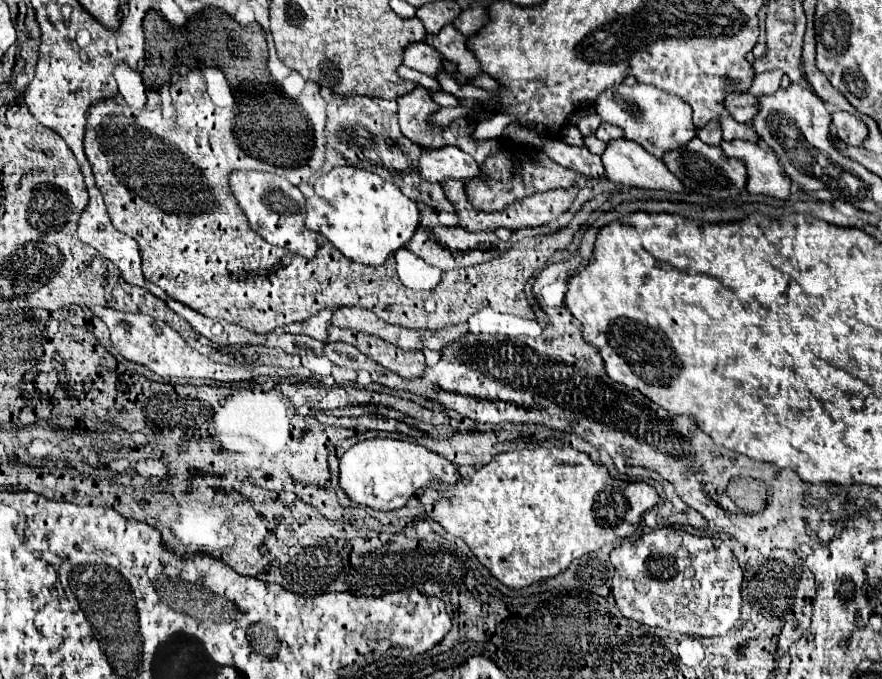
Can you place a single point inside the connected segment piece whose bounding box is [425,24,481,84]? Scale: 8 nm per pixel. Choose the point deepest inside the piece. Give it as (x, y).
(449, 43)

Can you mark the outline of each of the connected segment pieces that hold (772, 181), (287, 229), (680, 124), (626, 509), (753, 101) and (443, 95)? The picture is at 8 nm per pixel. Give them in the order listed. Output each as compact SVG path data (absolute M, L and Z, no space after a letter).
M733 140L721 142L725 156L737 158L747 168L747 190L751 194L765 194L779 200L787 200L789 196L789 176L779 164L775 152L771 148L763 148L757 142L749 140Z
M237 170L229 176L231 196L237 200L241 212L249 220L249 226L263 236L269 244L283 246L305 258L313 258L319 242L317 234L305 226L305 196L289 180L257 170Z
M619 84L617 88L605 90L597 98L595 106L603 122L623 128L625 138L639 142L647 152L651 152L657 158L661 158L665 150L687 144L697 136L697 128L691 120L691 108L681 98L669 96L667 92L661 92L659 88L653 86Z
M525 448L525 450L515 450L515 452L501 452L497 456L493 456L493 460L479 468L475 474L473 474L473 480L467 482L467 484L457 484L457 486L451 486L451 488L445 488L445 490L425 490L425 494L421 496L421 504L425 506L425 512L435 520L439 522L447 532L451 532L453 536L459 536L461 540L465 540L469 544L469 548L473 550L473 554L479 558L479 562L483 566L487 566L491 570L491 574L501 580L505 586L509 588L525 588L533 582L539 582L543 578L553 578L557 576L559 572L567 570L567 566L575 560L575 558L581 558L583 554L589 554L589 552L597 552L603 544L609 544L609 542L617 542L621 538L627 538L631 536L643 514L647 510L651 510L653 506L657 506L659 502L659 494L655 490L655 486L647 484L647 482L625 482L625 480L617 480L613 478L605 466L601 464L595 464L591 462L591 458L585 454L585 452L577 452L577 450L559 450L559 448Z
M729 94L723 106L737 122L749 122L757 114L757 98L749 94L743 94L743 96Z
M435 90L435 92L429 92L429 94L431 94L431 100L435 100L439 106L453 106L453 104L459 104L459 100L457 100L455 96L447 94L447 92Z

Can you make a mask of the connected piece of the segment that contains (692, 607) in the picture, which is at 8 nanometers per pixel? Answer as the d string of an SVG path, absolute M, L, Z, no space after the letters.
M659 528L613 548L611 562L615 566L613 596L625 618L667 628L679 636L679 643L688 636L725 636L739 622L743 570L731 548L719 538L693 536L681 528Z

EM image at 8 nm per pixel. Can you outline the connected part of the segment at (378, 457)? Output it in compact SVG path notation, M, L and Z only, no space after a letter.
M371 438L357 442L341 456L339 484L355 504L363 504L373 510L399 510L419 488L439 482L451 484L459 478L459 470L453 462L425 446L407 440Z

